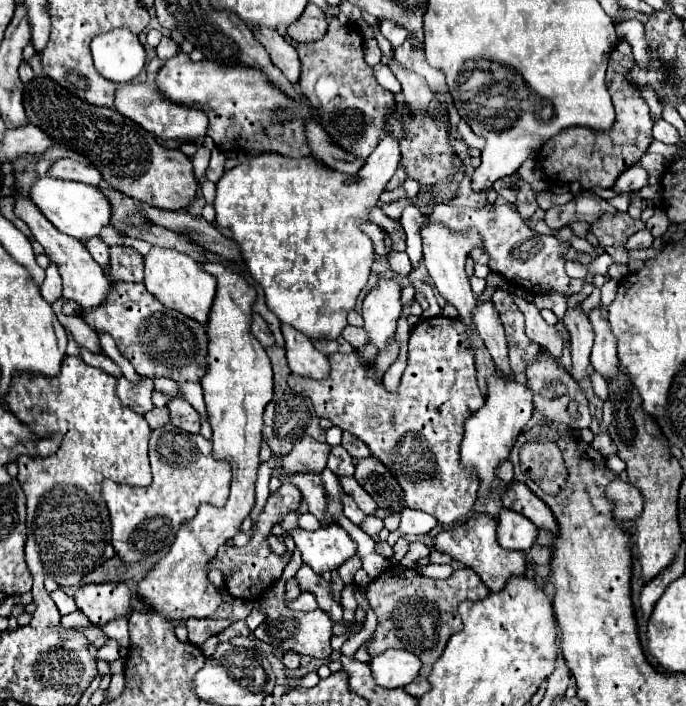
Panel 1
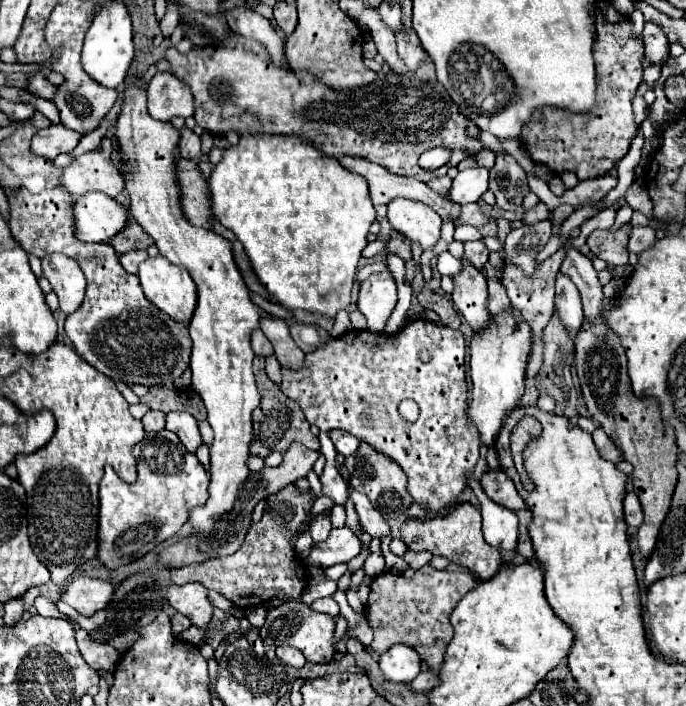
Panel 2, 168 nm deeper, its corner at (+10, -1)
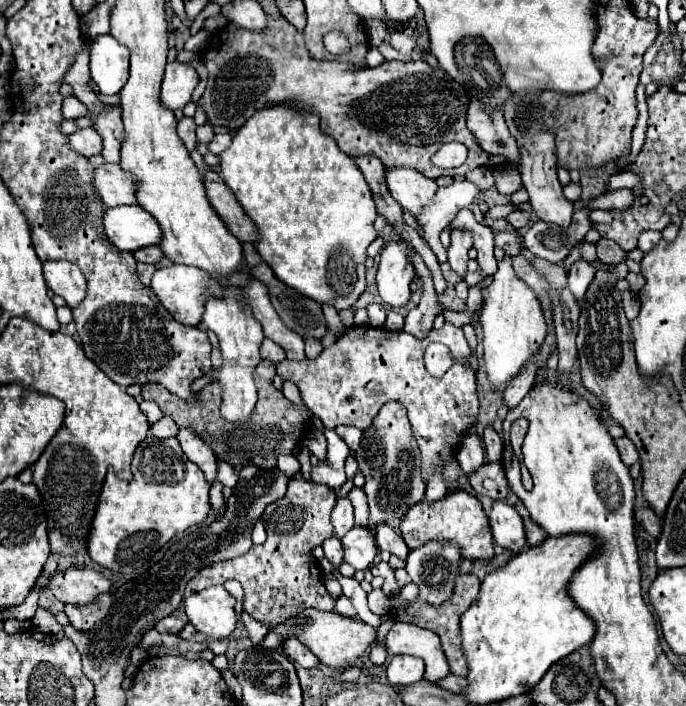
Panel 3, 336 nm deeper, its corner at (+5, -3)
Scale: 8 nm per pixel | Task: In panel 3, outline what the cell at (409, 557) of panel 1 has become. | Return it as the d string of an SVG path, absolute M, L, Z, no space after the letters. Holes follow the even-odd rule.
M428 541L426 545L412 549L406 559L406 571L418 585L418 599L428 605L442 605L454 591L462 555L458 545Z

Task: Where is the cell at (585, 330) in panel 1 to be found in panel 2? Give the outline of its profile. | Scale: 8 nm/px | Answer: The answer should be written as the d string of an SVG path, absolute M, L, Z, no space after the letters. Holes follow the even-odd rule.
M557 273L555 289L557 289L557 293L555 293L555 311L557 311L563 327L569 331L569 337L575 339L575 335L579 333L579 329L585 321L579 291L577 291L575 283L563 273Z

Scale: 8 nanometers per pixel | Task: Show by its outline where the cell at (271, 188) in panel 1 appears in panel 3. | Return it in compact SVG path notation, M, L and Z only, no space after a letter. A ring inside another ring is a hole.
M272 105L270 109L260 109L258 113L254 113L254 117L250 117L232 137L232 143L228 149L224 149L220 153L220 177L224 179L224 183L234 191L234 195L238 197L240 205L244 207L244 211L248 213L248 217L256 223L258 231L260 231L260 239L256 241L256 251L260 253L260 257L274 269L276 277L280 281L284 281L288 287L300 291L302 295L318 301L318 303L330 303L334 305L338 311L348 309L356 303L356 299L362 295L362 291L366 289L366 249L368 245L378 237L376 229L374 229L374 221L378 217L376 209L374 209L374 199L370 193L370 187L366 183L366 179L362 177L362 171L358 169L356 161L352 157L346 157L346 153L342 153L338 149L338 145L332 141L332 137L326 137L320 129L320 121L316 113L298 113L296 109L290 109L290 105Z

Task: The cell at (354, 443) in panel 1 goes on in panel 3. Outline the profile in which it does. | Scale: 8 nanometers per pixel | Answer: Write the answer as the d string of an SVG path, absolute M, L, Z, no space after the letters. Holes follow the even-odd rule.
M338 425L334 429L342 439L344 443L350 447L350 451L356 451L358 445L360 445L360 439L362 439L362 431L358 427L346 427L346 425Z

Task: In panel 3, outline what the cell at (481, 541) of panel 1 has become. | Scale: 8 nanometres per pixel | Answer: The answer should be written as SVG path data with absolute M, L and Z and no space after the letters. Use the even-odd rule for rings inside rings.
M460 489L446 493L446 497L442 497L442 501L434 501L434 505L428 505L428 501L424 499L412 509L408 509L408 513L402 517L400 531L408 549L416 549L430 539L438 539L438 541L458 543L464 559L494 557L494 539L492 539L488 517L482 511L482 503L474 495Z

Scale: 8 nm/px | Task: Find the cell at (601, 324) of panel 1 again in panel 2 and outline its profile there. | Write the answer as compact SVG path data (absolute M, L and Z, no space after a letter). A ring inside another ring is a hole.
M569 249L561 263L561 271L577 285L583 299L585 319L589 323L597 323L603 313L603 291L597 279L597 271L593 269L593 261L581 255L577 249Z

